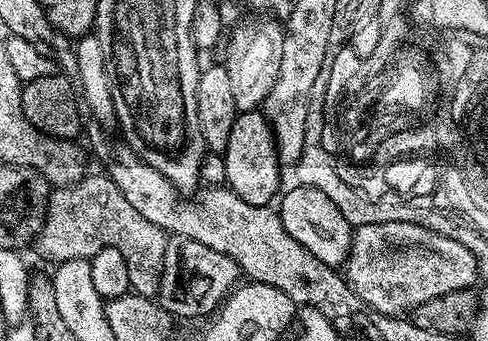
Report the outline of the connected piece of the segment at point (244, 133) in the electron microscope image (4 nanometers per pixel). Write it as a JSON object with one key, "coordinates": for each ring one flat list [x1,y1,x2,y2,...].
{"coordinates":[[262,111,240,112,236,115,233,130,229,130,227,148,221,155,225,162,226,187,235,192,237,198,241,198,241,202,249,202,249,206,265,208,280,195,281,165,275,149,275,136,271,132,269,122,263,117]]}

